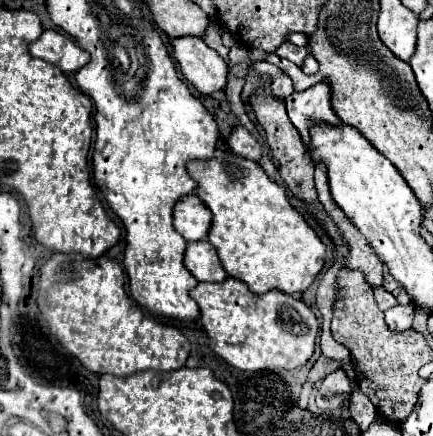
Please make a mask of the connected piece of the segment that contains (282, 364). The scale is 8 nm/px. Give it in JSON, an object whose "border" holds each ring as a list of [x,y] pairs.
{"border":[[[237,278],[223,282],[199,282],[191,292],[199,304],[201,324],[211,348],[225,362],[239,370],[293,370],[313,356],[317,336],[317,316],[299,298],[281,290],[255,294]]]}

